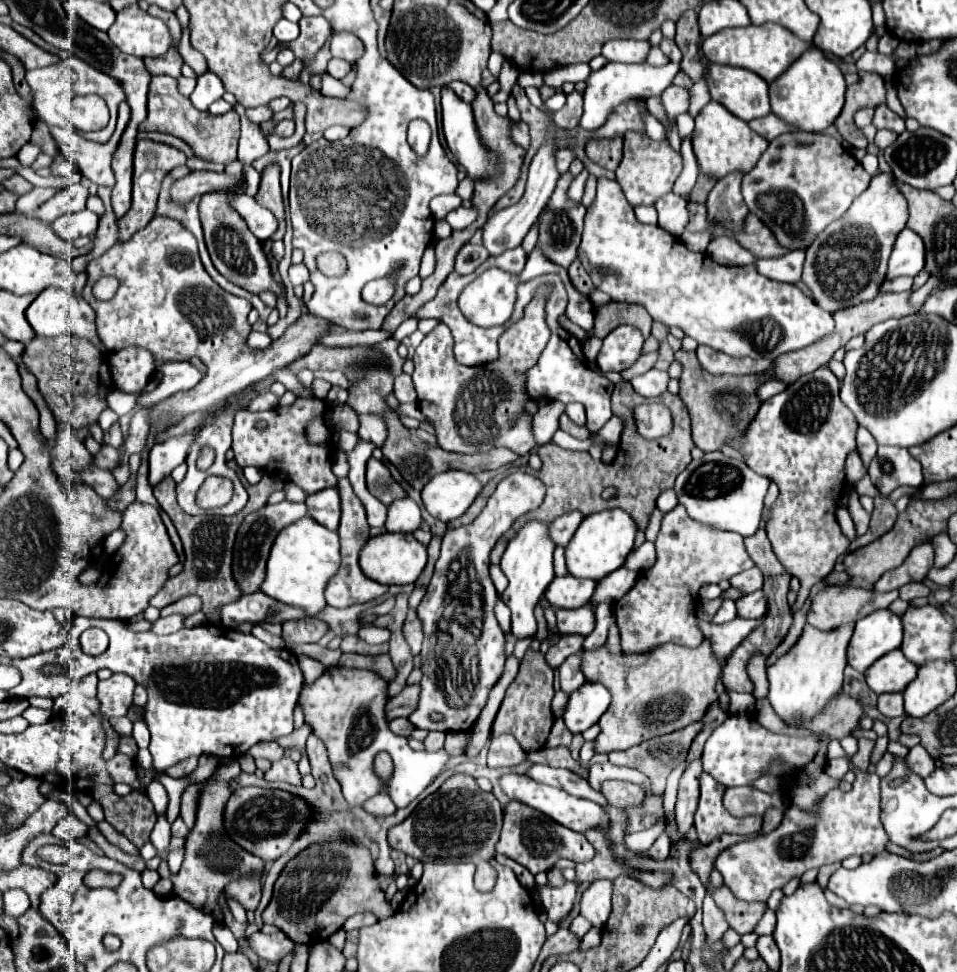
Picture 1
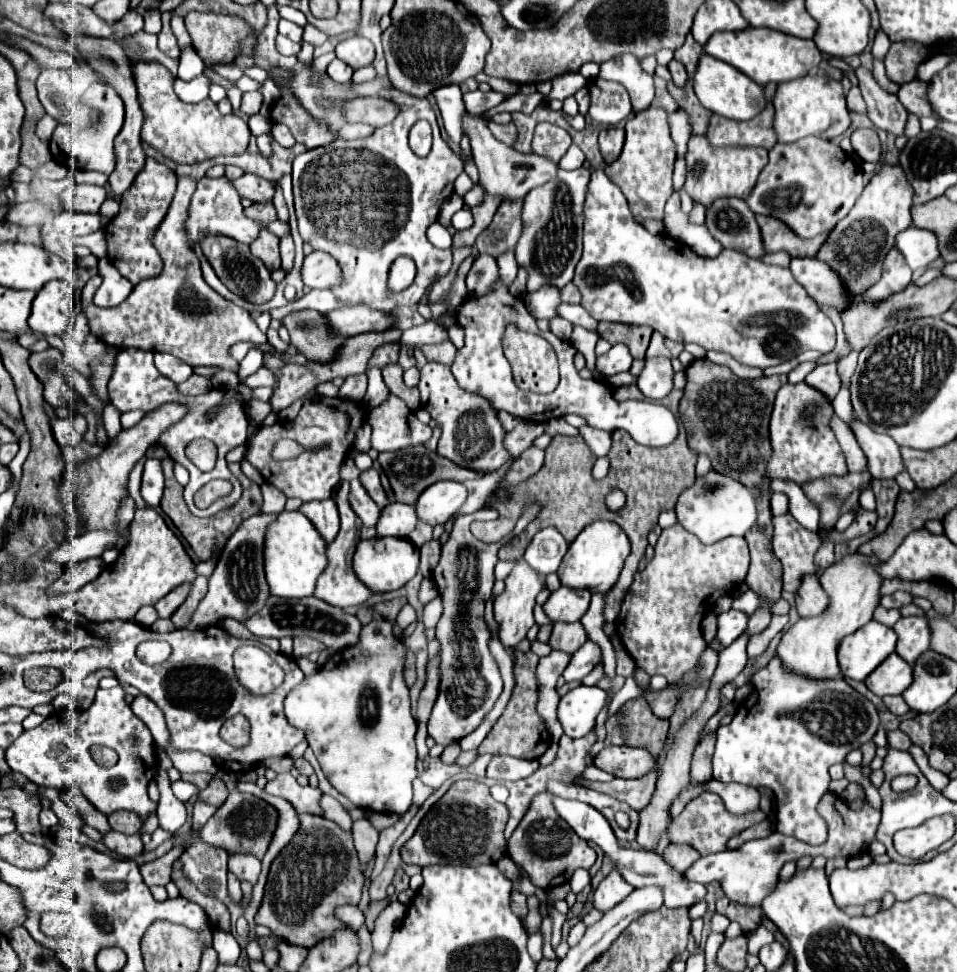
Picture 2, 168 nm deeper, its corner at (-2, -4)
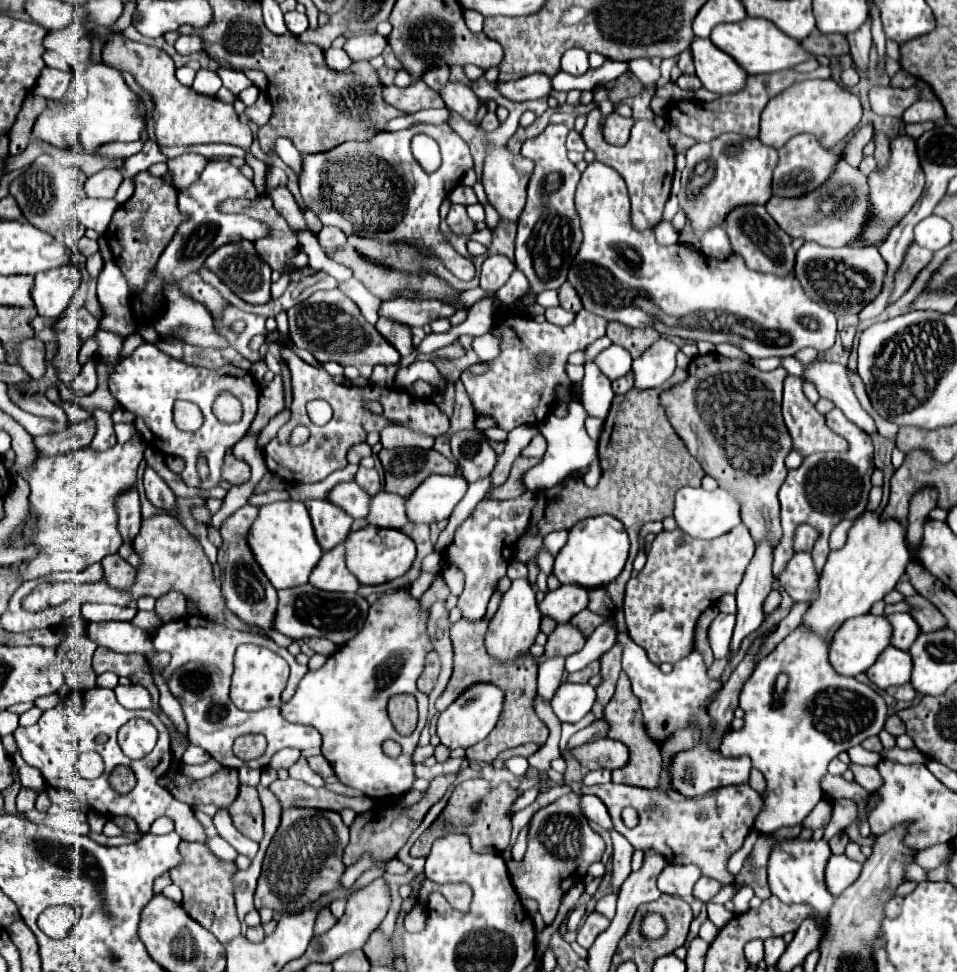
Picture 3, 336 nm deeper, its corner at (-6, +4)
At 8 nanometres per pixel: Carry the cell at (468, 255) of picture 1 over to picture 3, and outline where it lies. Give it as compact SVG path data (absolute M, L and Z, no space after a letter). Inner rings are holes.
M489 255L481 267L481 287L497 291L507 283L511 273L515 271L515 263L503 255Z

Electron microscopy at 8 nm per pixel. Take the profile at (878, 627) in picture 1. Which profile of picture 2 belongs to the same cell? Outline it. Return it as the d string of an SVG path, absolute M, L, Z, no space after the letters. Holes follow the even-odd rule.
M869 621L855 635L847 635L839 643L839 667L843 677L863 681L873 669L877 669L897 645L897 633L879 623Z

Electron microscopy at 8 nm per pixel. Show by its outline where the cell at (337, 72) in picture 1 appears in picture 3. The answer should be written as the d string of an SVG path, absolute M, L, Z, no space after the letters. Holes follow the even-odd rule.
M329 47L327 51L323 51L323 55L325 55L325 63L327 63L331 69L335 69L335 71L345 71L345 69L349 69L349 65L353 63L343 49Z

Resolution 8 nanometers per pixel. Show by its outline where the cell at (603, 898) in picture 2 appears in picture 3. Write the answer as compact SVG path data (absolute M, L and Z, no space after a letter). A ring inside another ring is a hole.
M611 829L611 839L613 839L613 877L611 877L611 887L617 893L621 883L627 879L631 873L631 855L633 847L631 843L619 835L615 829Z

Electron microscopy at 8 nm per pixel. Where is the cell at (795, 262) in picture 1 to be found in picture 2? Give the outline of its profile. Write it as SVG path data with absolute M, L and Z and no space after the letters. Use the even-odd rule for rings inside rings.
M797 257L791 259L789 265L797 283L801 283L807 293L817 301L833 307L847 307L849 299L843 295L843 287L839 287L839 279L835 279L835 271L829 265L819 263L813 257Z

